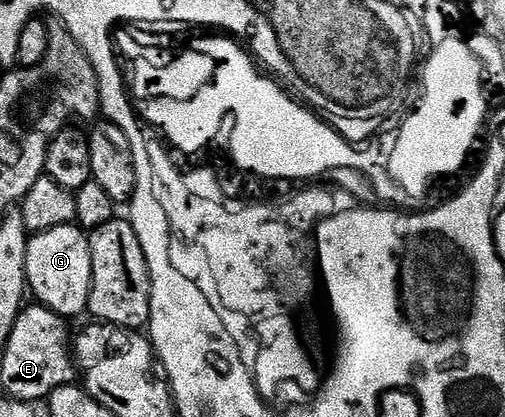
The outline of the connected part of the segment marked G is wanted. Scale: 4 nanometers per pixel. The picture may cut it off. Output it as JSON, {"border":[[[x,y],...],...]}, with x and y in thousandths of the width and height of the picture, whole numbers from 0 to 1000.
{"border":[[[156,537],[103,544],[99,554],[65,561],[55,573],[50,659],[53,691],[77,729],[119,760],[145,765],[174,739],[182,686],[182,604],[178,568]]]}

